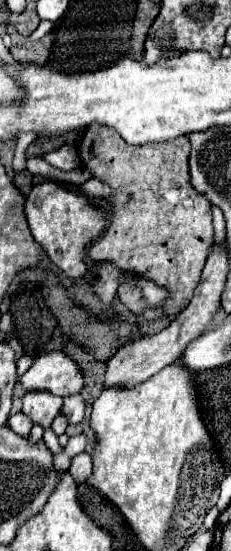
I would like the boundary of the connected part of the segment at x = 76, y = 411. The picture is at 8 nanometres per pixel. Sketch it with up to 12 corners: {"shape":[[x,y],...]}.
{"shape":[[81,396],[63,398],[61,414],[69,424],[83,420]]}

